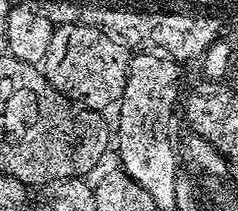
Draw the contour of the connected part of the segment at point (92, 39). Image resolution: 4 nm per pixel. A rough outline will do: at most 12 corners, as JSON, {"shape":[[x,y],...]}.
{"shape":[[54,28],[41,70],[74,104],[120,102],[130,56],[105,30]]}

